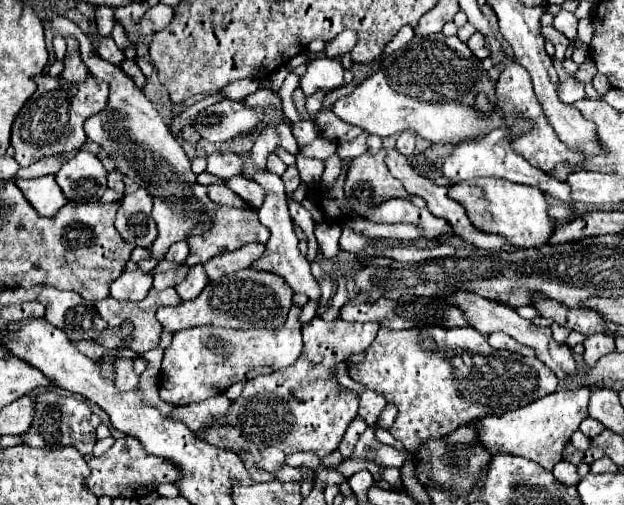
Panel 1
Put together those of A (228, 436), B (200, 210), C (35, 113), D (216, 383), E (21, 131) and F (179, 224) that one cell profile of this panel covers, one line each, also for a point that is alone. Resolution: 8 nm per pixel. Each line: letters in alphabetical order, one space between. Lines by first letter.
A
B F
C E
D

